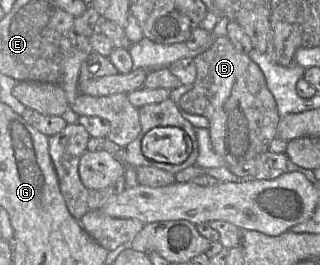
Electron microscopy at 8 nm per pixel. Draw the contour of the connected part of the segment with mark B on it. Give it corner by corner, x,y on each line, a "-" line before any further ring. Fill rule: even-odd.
212,35
211,46
194,57
194,63
194,87
180,98
180,106
187,113
201,115
209,121
213,150
224,164
237,165
268,151
276,137
280,116
259,66
238,51
227,36
212,38

